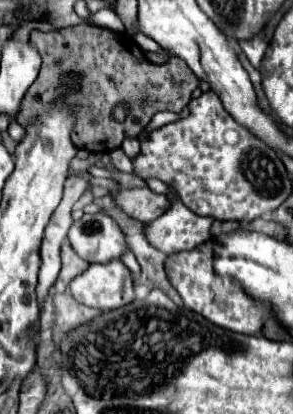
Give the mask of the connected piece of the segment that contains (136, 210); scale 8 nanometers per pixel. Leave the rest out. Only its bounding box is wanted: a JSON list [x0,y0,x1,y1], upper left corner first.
[115,187,167,223]

